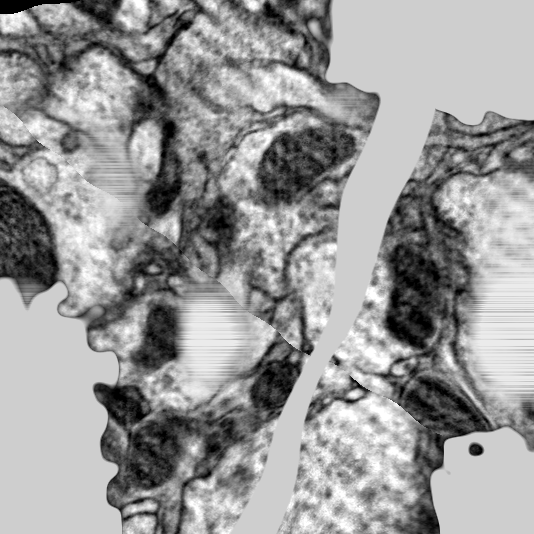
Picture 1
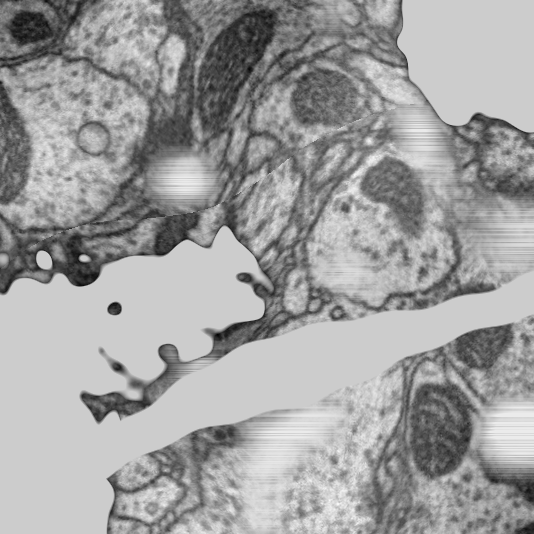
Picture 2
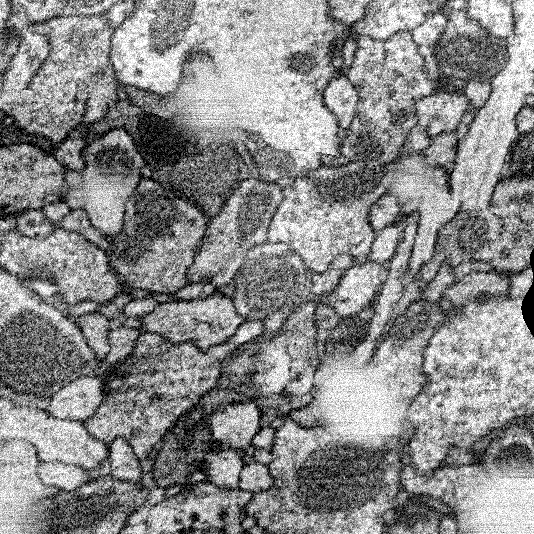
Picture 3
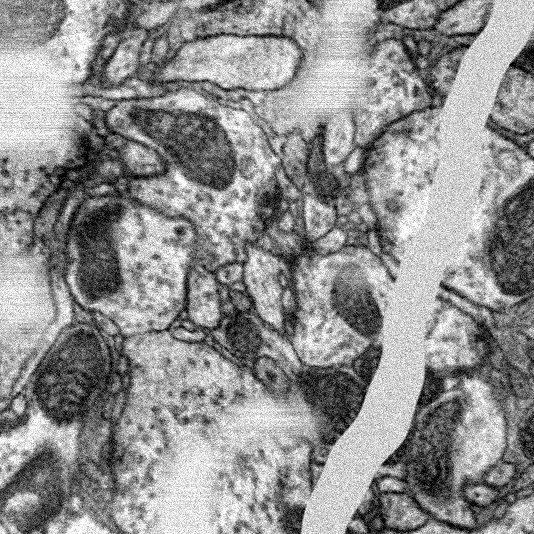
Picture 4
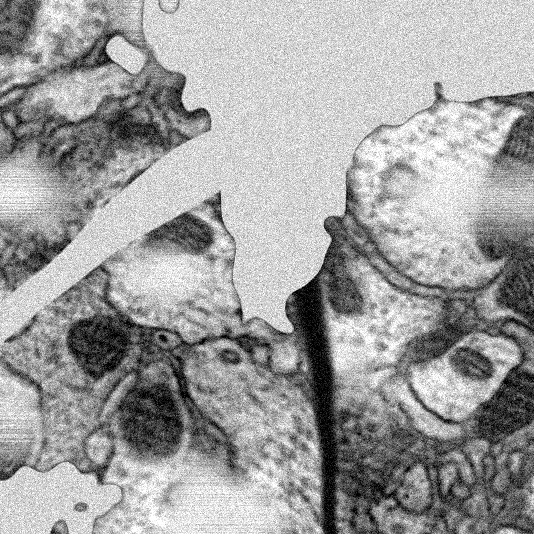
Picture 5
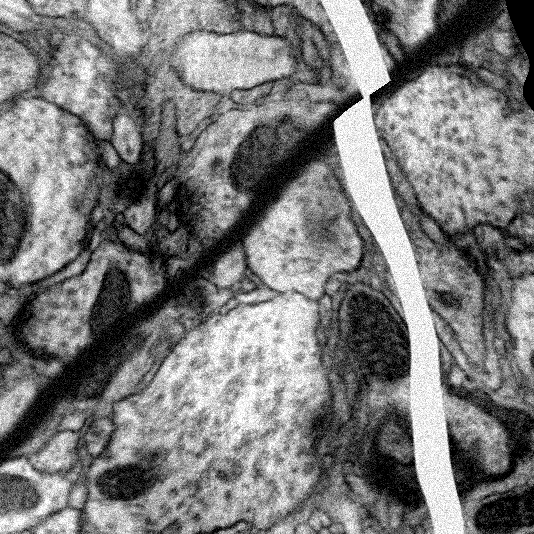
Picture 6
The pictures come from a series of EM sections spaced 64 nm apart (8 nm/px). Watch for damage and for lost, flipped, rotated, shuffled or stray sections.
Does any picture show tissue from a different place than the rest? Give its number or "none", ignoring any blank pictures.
3

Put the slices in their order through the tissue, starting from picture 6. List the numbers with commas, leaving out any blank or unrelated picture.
6, 4, 1, 2, 5

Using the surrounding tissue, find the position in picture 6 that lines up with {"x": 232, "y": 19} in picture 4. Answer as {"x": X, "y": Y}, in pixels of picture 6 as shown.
{"x": 245, "y": 16}

